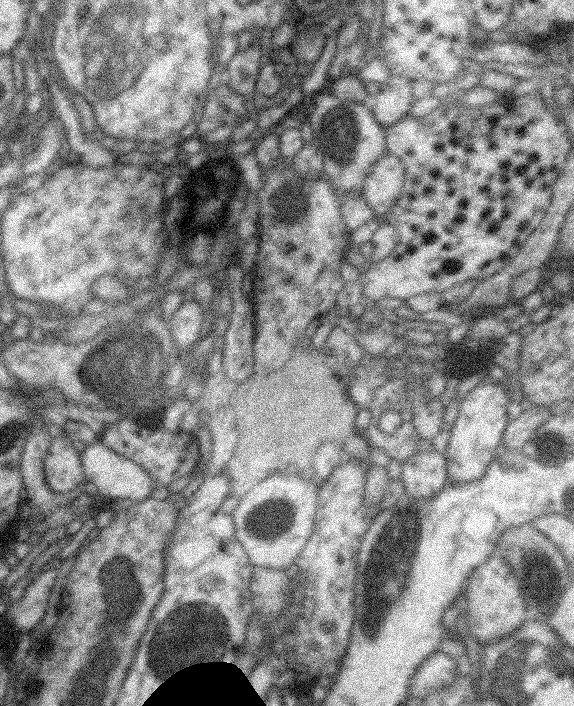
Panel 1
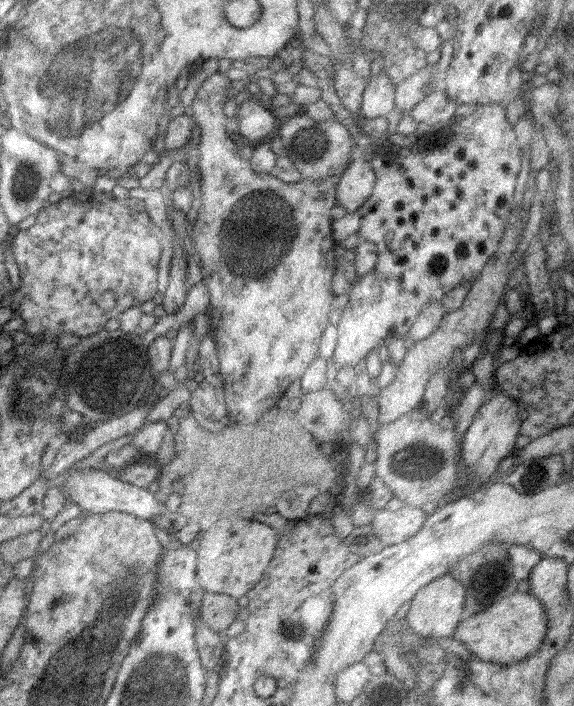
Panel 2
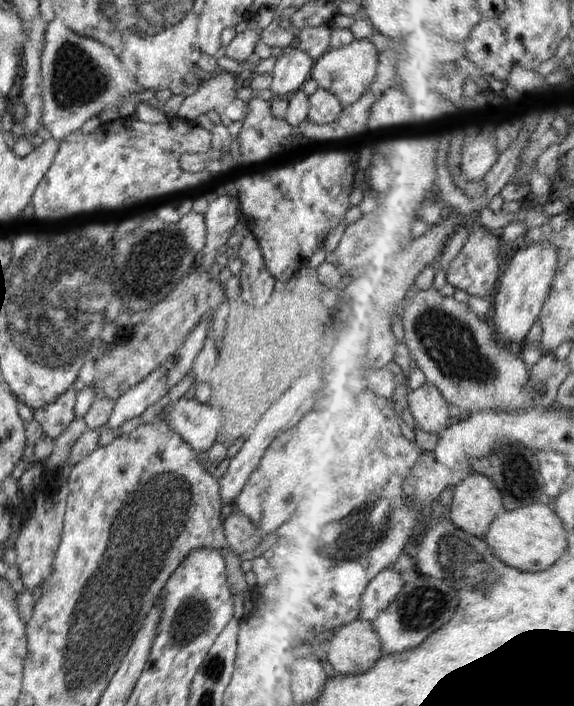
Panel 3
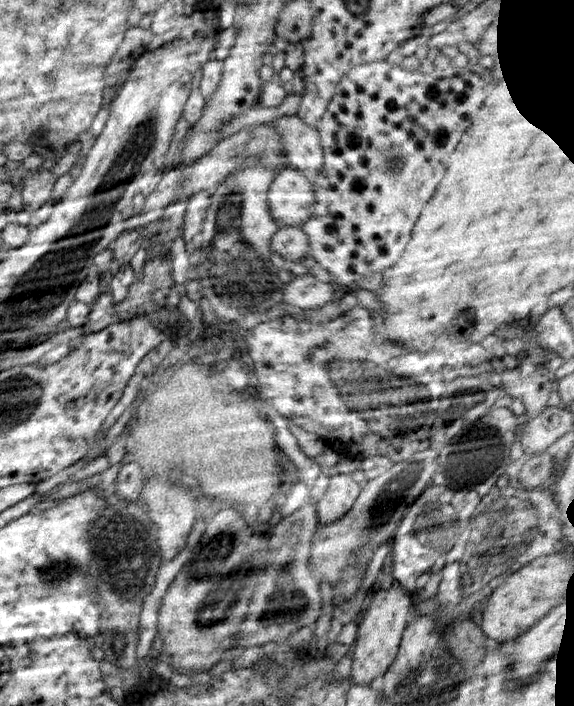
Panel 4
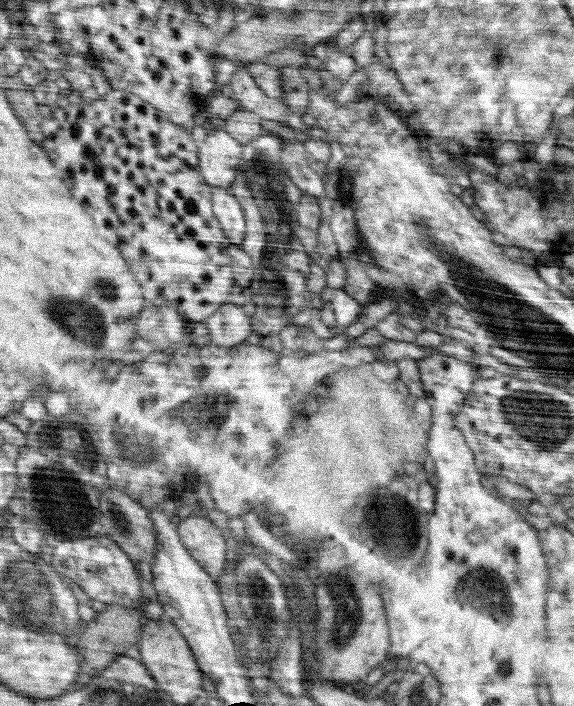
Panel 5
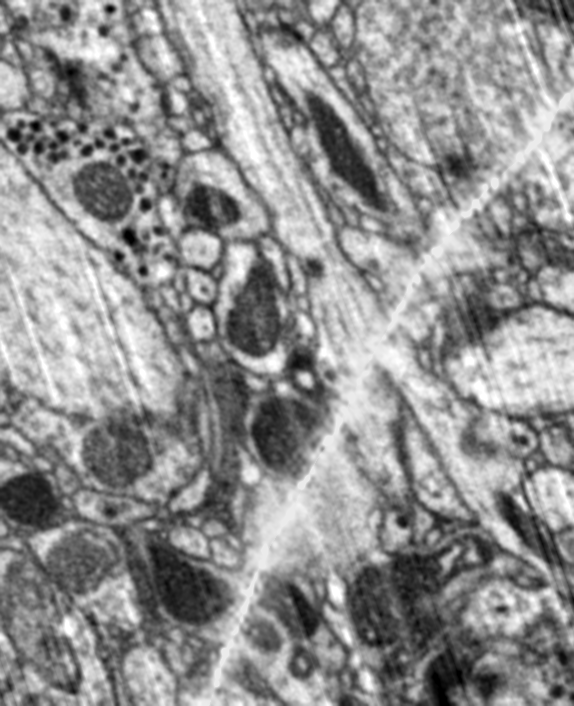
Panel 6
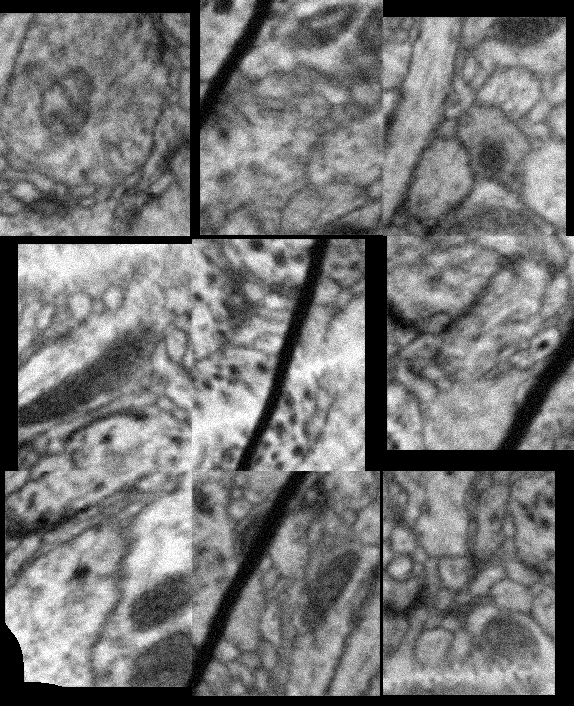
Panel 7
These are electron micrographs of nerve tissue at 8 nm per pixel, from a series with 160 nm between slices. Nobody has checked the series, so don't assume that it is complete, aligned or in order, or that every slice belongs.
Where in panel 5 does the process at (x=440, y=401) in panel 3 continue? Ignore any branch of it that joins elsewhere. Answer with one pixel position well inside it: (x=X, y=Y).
(x=204, y=542)

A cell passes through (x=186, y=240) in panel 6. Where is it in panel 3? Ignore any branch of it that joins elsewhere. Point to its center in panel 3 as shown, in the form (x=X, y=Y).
(x=392, y=110)

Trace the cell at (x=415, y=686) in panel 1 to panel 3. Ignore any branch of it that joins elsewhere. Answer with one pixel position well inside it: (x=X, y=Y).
(x=384, y=589)

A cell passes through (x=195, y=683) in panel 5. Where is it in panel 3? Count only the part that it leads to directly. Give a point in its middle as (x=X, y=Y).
(x=475, y=502)

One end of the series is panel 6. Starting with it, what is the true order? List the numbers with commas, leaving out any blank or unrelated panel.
6, 4, 5, 7, 1, 2, 3

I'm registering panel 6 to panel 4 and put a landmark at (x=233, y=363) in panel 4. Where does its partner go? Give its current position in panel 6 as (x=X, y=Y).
(x=273, y=407)

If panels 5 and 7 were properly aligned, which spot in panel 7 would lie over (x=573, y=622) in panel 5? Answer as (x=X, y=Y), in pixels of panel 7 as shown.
(x=35, y=651)

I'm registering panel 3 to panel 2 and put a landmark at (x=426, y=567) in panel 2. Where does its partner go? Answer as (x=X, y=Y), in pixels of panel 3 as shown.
(x=460, y=474)

